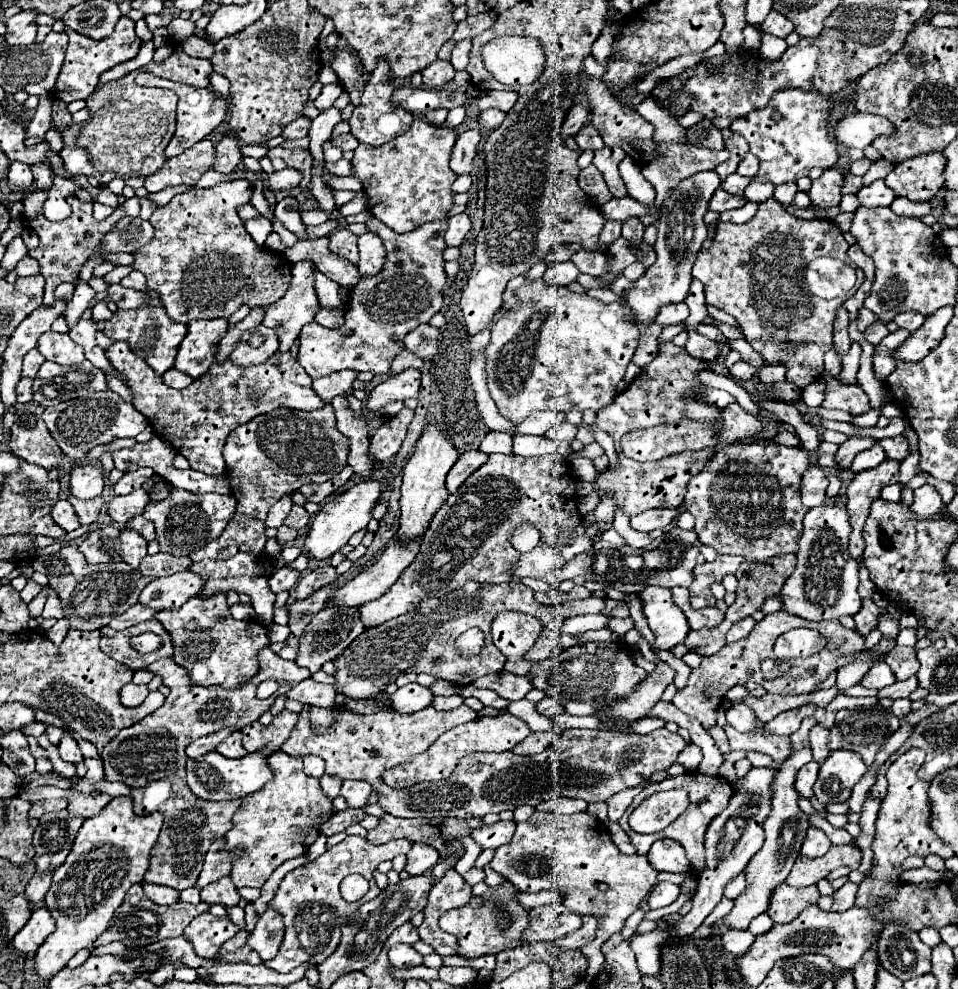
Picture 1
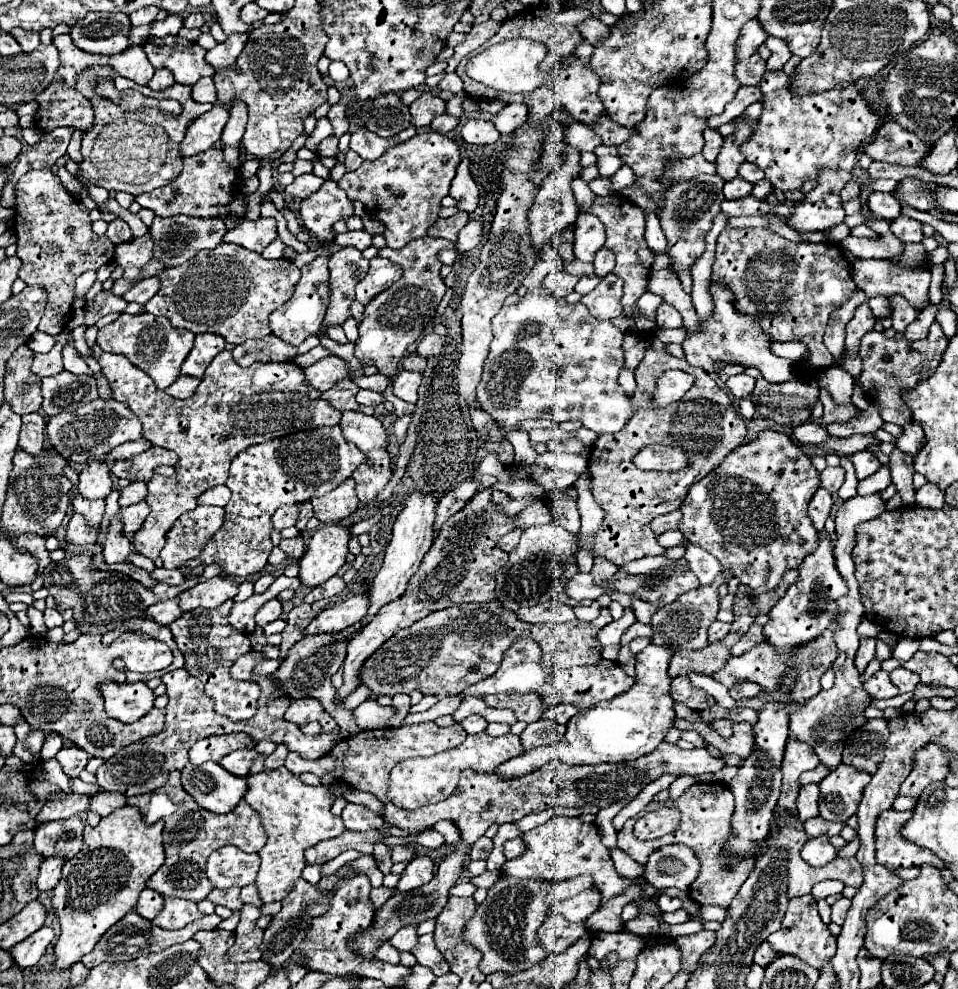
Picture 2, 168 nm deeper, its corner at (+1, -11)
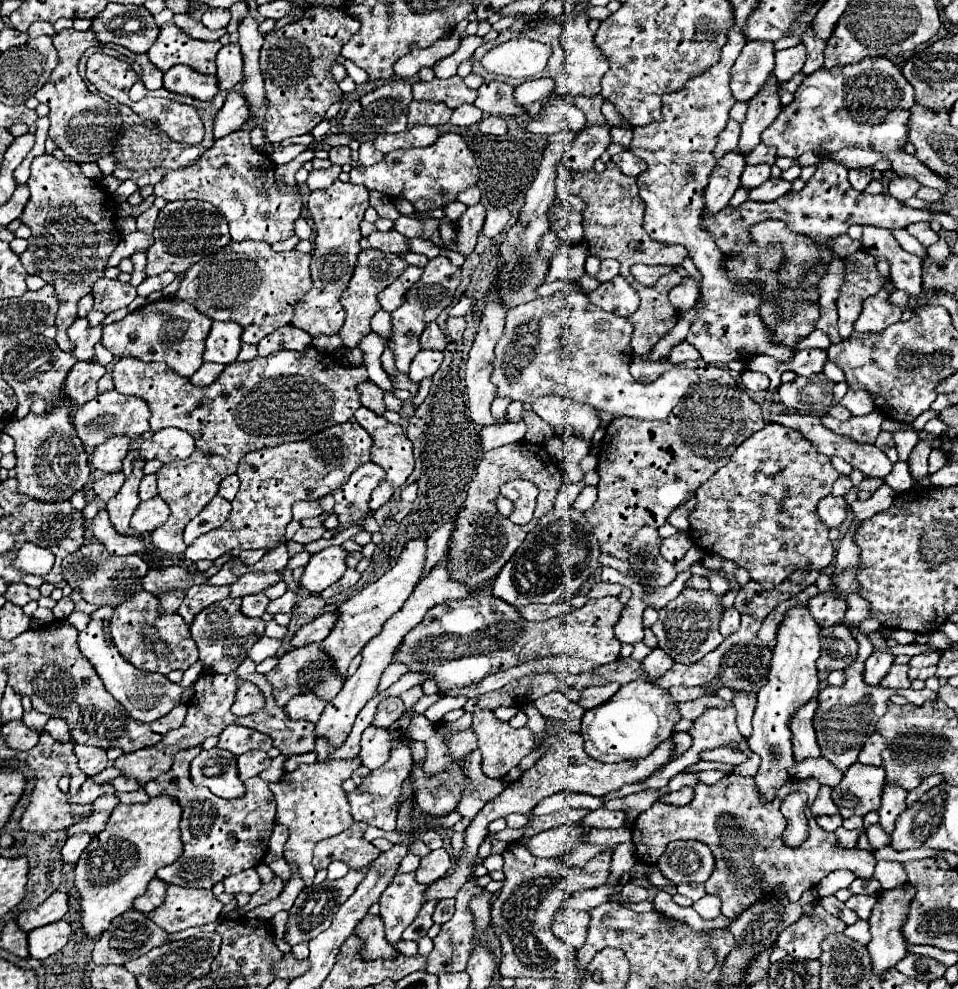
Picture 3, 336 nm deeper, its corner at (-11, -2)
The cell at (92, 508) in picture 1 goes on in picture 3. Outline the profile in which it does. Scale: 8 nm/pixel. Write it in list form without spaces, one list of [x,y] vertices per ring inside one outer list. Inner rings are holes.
[[[120,470],[120,472],[114,472],[114,474],[104,474],[104,478],[100,478],[100,480],[94,482],[92,490],[94,490],[94,494],[96,494],[102,502],[108,502],[112,496],[116,496],[116,492],[118,492],[120,486],[124,484],[124,480],[126,480],[126,476],[124,476],[122,470]]]

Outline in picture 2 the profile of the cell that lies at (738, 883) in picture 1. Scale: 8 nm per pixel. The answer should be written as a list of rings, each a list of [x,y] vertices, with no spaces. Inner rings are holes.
[[[706,905],[700,909],[700,917],[702,921],[724,921],[726,913],[728,913],[728,907],[718,907],[718,905]]]

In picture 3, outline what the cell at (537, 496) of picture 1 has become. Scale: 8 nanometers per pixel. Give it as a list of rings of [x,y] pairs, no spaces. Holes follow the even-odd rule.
[[[440,562],[424,580],[420,580],[418,586],[414,588],[412,596],[410,596],[408,602],[404,604],[404,608],[398,610],[398,612],[384,624],[382,632],[380,632],[378,636],[374,636],[374,640],[370,640],[370,642],[366,644],[366,648],[362,650],[362,658],[364,658],[364,660],[362,660],[358,672],[356,672],[354,676],[350,676],[350,678],[344,682],[340,694],[338,694],[330,704],[326,704],[326,708],[324,708],[322,716],[320,716],[320,720],[316,722],[316,738],[326,738],[328,744],[332,744],[334,748],[340,748],[340,746],[346,742],[346,738],[348,738],[348,734],[350,734],[350,730],[352,730],[352,724],[354,724],[358,712],[366,706],[366,702],[368,702],[372,696],[378,694],[376,688],[378,688],[378,684],[380,684],[380,676],[382,676],[384,668],[392,662],[392,652],[396,652],[396,648],[400,646],[400,640],[402,640],[416,624],[420,624],[422,618],[424,618],[424,614],[426,614],[430,608],[434,608],[436,604],[442,604],[444,600],[462,600],[462,598],[468,598],[470,594],[472,594],[472,592],[470,592],[464,584],[458,584],[458,582],[454,582],[454,580],[448,576],[446,562]]]

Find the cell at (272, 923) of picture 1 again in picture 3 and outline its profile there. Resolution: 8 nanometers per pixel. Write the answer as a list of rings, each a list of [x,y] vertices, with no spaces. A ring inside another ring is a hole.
[[[350,870],[344,878],[340,880],[324,880],[318,886],[310,886],[304,888],[300,892],[300,896],[296,898],[294,906],[290,908],[290,918],[288,918],[288,932],[286,932],[286,940],[290,946],[298,944],[298,942],[310,942],[312,938],[316,938],[320,932],[324,932],[330,922],[332,916],[336,914],[336,908],[340,908],[340,904],[344,904],[344,900],[348,900],[348,896],[352,896],[352,892],[356,890],[356,884],[360,884],[360,880],[366,876],[366,870]]]

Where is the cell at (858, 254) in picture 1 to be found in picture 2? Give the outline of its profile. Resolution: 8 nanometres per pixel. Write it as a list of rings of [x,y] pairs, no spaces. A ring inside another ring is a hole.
[[[858,259],[852,263],[852,279],[856,281],[858,289],[866,293],[868,299],[884,295],[902,295],[914,309],[924,309],[928,305],[928,287],[930,287],[930,271],[928,269],[904,269],[902,265],[892,265],[890,261],[882,259]]]

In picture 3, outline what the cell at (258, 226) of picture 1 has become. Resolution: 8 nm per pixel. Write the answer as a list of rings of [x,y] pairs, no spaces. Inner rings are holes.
[[[236,130],[204,152],[204,156],[188,168],[172,170],[154,186],[154,194],[172,200],[208,200],[230,224],[232,242],[264,240],[268,244],[286,240],[294,234],[294,224],[302,214],[298,186],[276,180],[274,164],[268,154],[258,152],[250,144],[250,130]]]

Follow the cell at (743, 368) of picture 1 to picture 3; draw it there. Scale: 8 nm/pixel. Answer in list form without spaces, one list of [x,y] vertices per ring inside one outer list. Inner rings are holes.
[[[742,372],[742,384],[746,390],[752,390],[752,392],[758,392],[758,390],[768,390],[768,376],[766,374],[760,374],[760,372]]]

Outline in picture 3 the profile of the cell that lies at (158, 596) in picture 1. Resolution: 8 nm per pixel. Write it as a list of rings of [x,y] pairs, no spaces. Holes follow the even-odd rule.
[[[248,572],[240,576],[236,584],[230,586],[230,596],[242,598],[248,594],[258,594],[258,592],[264,592],[268,586],[274,586],[282,580],[284,580],[282,572]]]

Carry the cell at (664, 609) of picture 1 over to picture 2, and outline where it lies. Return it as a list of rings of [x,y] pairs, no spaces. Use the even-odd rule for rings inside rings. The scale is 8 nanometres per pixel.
[[[650,643],[636,655],[636,685],[612,701],[600,701],[592,709],[578,713],[568,721],[566,737],[554,745],[536,747],[522,755],[504,761],[496,773],[502,777],[522,777],[532,773],[552,759],[560,759],[566,765],[596,765],[632,761],[652,753],[666,737],[670,721],[674,719],[674,701],[668,697],[672,679],[668,677],[668,661],[674,655],[670,647]]]

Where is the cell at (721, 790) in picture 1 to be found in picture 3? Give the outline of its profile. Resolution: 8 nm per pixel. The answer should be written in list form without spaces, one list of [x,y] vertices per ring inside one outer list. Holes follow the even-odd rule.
[[[726,774],[718,784],[714,786],[706,786],[702,782],[698,782],[694,786],[694,800],[688,804],[688,806],[670,806],[670,804],[662,804],[662,802],[654,802],[650,810],[642,812],[632,828],[632,840],[636,844],[636,854],[642,862],[646,864],[656,864],[658,858],[662,856],[664,848],[674,842],[674,840],[700,840],[704,842],[706,846],[710,846],[714,858],[716,858],[716,870],[712,872],[710,880],[704,884],[706,886],[706,892],[710,894],[716,894],[720,896],[722,900],[722,914],[726,918],[734,918],[734,916],[740,916],[740,912],[746,912],[748,906],[756,904],[756,900],[762,900],[766,896],[770,896],[772,892],[784,892],[784,896],[790,900],[790,902],[796,902],[800,900],[802,892],[816,886],[824,876],[828,876],[830,872],[834,870],[840,870],[840,868],[846,868],[846,870],[852,870],[858,878],[872,878],[874,874],[874,866],[876,866],[876,860],[872,856],[872,852],[866,852],[866,850],[860,850],[860,848],[852,848],[852,850],[846,850],[846,848],[836,848],[836,836],[834,832],[826,832],[822,830],[818,824],[816,824],[816,818],[812,816],[810,810],[806,810],[806,818],[808,818],[808,840],[798,846],[798,848],[790,848],[782,842],[782,832],[786,828],[786,820],[780,812],[780,802],[782,802],[782,796],[794,792],[794,790],[802,790],[808,794],[808,802],[814,802],[814,798],[818,796],[818,790],[820,790],[820,782],[814,780],[814,778],[808,778],[808,780],[788,780],[784,786],[778,788],[778,794],[774,796],[774,800],[764,800],[754,784],[754,778],[744,778],[744,776],[738,776],[738,774]]]

